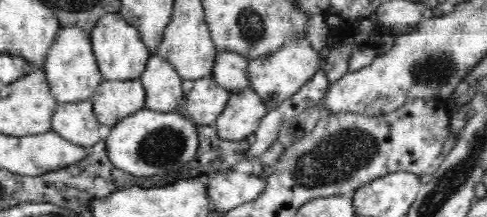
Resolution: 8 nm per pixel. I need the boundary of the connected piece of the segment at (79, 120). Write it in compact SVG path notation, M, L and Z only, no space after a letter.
M90 98L72 101L71 103L65 101L63 104L58 104L52 119L53 132L57 132L59 136L66 138L67 141L74 142L75 145L87 146L92 149L102 140L99 133L100 128L101 124L95 117Z

